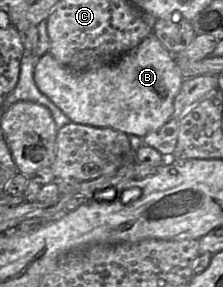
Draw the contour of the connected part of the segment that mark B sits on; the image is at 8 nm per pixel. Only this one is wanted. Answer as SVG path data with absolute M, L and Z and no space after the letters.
M154 33L142 40L136 47L123 53L116 60L88 70L75 70L58 62L49 52L38 58L34 69L34 81L64 114L75 123L110 127L139 137L159 129L172 116L174 98L184 81L180 69L171 54Z

